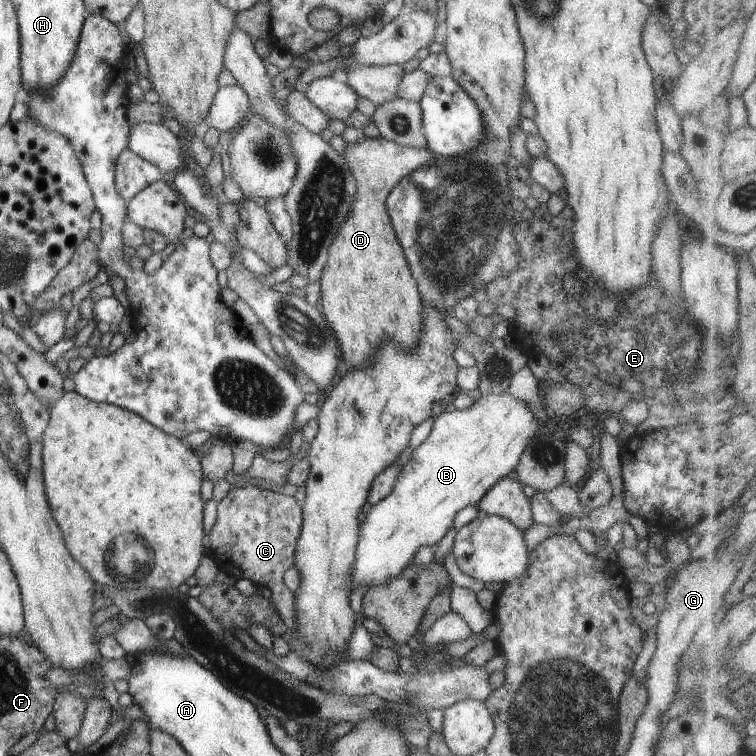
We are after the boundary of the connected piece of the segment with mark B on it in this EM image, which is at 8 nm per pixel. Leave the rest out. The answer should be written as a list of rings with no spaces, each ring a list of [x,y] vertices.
[[[508,392],[484,394],[475,398],[470,407],[452,412],[444,410],[435,419],[428,438],[414,449],[410,460],[402,465],[392,492],[374,505],[368,512],[367,520],[360,526],[358,546],[354,552],[354,568],[350,572],[352,588],[362,586],[368,589],[372,584],[384,584],[392,580],[402,572],[406,564],[412,562],[418,548],[439,544],[453,527],[458,510],[470,504],[476,505],[494,484],[515,470],[526,445],[542,423],[524,400]]]

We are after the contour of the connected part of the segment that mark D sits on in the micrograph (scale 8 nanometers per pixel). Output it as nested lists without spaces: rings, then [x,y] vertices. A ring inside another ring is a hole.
[[[364,136],[357,143],[346,143],[345,150],[340,154],[356,180],[356,196],[350,214],[342,222],[338,234],[334,236],[330,245],[328,258],[321,274],[319,307],[338,338],[340,356],[345,358],[351,369],[360,364],[367,364],[368,360],[373,359],[378,346],[384,342],[396,342],[402,344],[402,348],[414,348],[418,344],[418,338],[422,336],[422,294],[418,292],[418,285],[410,272],[402,245],[393,229],[386,199],[399,180],[408,176],[410,172],[418,170],[420,166],[432,164],[437,156],[427,148],[400,146],[381,136],[374,138]]]

